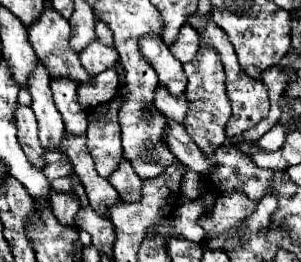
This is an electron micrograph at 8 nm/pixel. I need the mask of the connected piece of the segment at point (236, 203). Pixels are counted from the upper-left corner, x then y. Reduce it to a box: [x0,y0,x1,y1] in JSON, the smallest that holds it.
[200,192,256,234]

